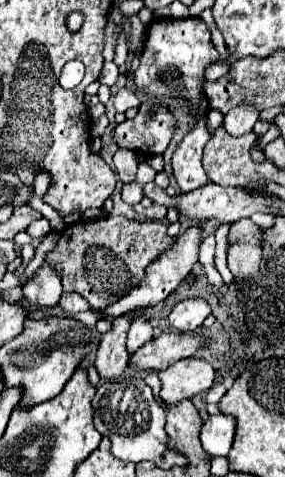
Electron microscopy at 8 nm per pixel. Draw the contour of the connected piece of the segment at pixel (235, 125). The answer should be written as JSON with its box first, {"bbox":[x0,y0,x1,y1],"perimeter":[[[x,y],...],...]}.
{"bbox":[223,104,259,136],"perimeter":[[[243,104],[239,108],[233,108],[231,112],[227,112],[223,124],[225,124],[225,130],[231,130],[233,136],[241,136],[241,134],[247,134],[253,130],[253,124],[257,122],[259,118],[259,112],[257,108],[251,108],[251,104]]]}

